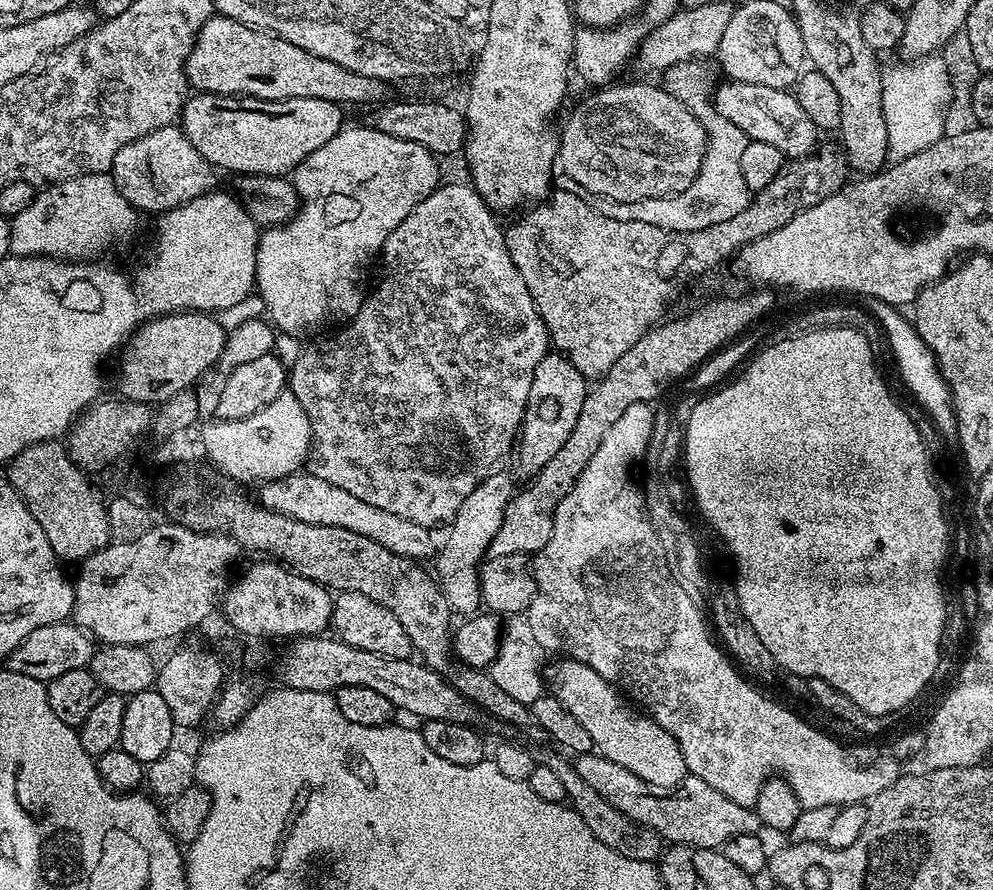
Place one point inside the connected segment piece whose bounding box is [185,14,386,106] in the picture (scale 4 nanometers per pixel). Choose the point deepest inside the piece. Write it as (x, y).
(229, 58)

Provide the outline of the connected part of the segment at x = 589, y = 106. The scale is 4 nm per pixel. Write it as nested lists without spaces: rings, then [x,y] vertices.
[[[609,83],[607,86],[600,86],[595,89],[593,96],[588,96],[576,109],[572,112],[572,117],[564,124],[564,133],[559,133],[560,150],[558,153],[558,168],[563,175],[574,178],[574,182],[578,182],[578,186],[586,186],[586,190],[590,194],[594,194],[598,198],[604,196],[608,202],[618,204],[629,204],[630,202],[638,202],[646,198],[658,198],[659,196],[672,196],[676,192],[686,190],[686,186],[690,186],[690,182],[694,182],[694,178],[698,174],[698,170],[702,166],[702,158],[704,151],[708,145],[708,135],[704,132],[704,127],[700,125],[700,119],[680,101],[677,96],[673,96],[667,88],[652,84],[616,84]]]

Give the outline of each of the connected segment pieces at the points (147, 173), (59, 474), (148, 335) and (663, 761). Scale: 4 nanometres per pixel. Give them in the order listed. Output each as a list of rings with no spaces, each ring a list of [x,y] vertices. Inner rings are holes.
[[[168,124],[165,128],[154,130],[134,142],[122,146],[122,150],[118,150],[118,154],[114,154],[110,175],[113,182],[118,186],[122,198],[126,198],[126,202],[130,202],[133,208],[141,213],[156,212],[155,214],[163,214],[169,212],[171,208],[177,208],[179,204],[190,202],[202,194],[213,191],[214,188],[212,164],[206,162],[206,158],[202,158],[202,154],[198,154],[198,150],[194,150],[190,138],[186,138],[176,124]]]
[[[59,439],[43,440],[34,446],[26,446],[22,454],[18,454],[6,465],[6,478],[14,486],[14,490],[26,502],[30,514],[34,514],[34,522],[42,526],[42,534],[46,534],[46,542],[54,550],[57,561],[76,560],[83,562],[90,554],[102,550],[110,542],[110,526],[108,525],[108,505],[106,496],[98,489],[92,488],[89,473],[85,472],[68,456],[68,449]]]
[[[195,310],[170,312],[147,320],[128,337],[119,353],[119,395],[149,406],[159,406],[179,392],[191,389],[199,376],[215,369],[224,348],[226,329],[215,315]]]
[[[567,658],[553,660],[556,661],[548,672],[546,668],[547,691],[582,722],[595,751],[610,758],[610,762],[618,762],[618,766],[626,766],[630,774],[638,774],[642,782],[655,788],[671,790],[684,781],[689,775],[686,758],[682,758],[682,750],[678,750],[678,742],[674,742],[669,732],[662,730],[651,716],[633,707],[615,684],[606,682],[606,678],[590,670],[590,666]]]

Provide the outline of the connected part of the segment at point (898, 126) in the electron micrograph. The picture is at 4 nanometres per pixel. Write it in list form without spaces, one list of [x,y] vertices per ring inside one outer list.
[[[933,54],[913,59],[908,64],[885,67],[884,89],[882,90],[882,110],[886,118],[888,135],[888,160],[905,160],[926,146],[934,146],[945,135],[944,115],[952,100],[952,76],[944,65],[943,55]]]

